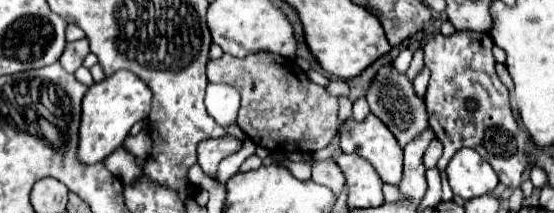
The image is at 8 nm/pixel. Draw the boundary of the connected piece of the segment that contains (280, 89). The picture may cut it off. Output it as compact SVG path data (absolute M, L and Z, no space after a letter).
M224 53L220 59L208 61L206 73L210 83L226 83L238 89L242 97L238 127L270 151L286 151L288 147L306 151L306 143L314 145L308 151L318 151L336 137L340 127L338 97L332 97L324 87L312 83L296 61L272 53L256 53L244 59Z

